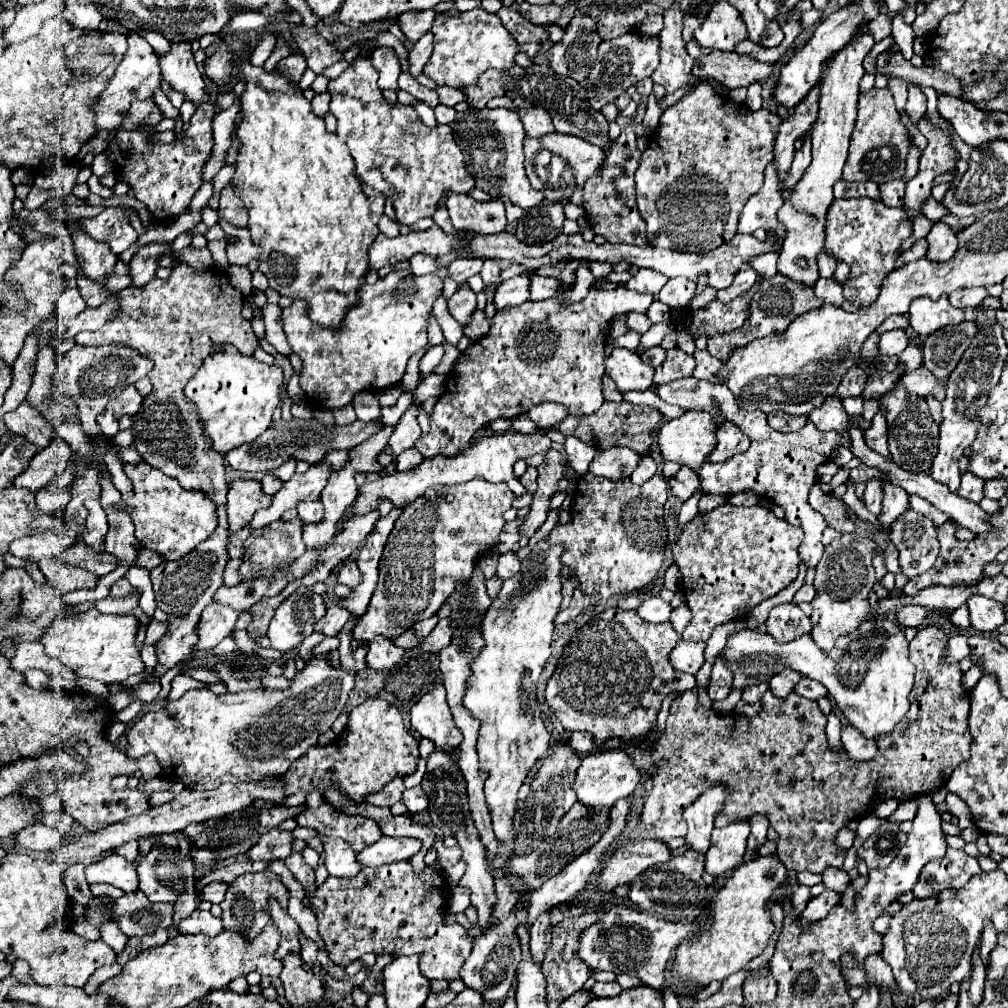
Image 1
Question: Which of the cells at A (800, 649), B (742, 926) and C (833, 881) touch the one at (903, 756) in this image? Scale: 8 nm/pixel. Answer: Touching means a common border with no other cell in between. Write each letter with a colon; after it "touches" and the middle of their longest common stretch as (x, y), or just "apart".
A: touches (909, 693)
B: touches (781, 862)
C: touches (832, 867)

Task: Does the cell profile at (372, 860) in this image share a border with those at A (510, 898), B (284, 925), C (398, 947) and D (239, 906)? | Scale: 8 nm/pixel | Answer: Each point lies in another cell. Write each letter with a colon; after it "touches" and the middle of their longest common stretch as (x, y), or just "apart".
A: apart
B: apart
C: touches (386, 864)
D: apart

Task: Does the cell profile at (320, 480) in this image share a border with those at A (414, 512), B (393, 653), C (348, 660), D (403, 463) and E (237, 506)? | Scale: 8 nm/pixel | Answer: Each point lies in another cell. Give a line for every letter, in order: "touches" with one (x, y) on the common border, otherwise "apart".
A: apart
B: apart
C: apart
D: apart
E: touches (260, 508)

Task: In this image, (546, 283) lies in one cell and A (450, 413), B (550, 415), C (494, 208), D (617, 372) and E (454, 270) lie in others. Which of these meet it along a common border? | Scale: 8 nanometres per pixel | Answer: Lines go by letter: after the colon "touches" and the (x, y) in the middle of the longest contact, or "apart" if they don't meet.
A: touches (546, 298)
B: apart
C: apart
D: apart
E: apart

